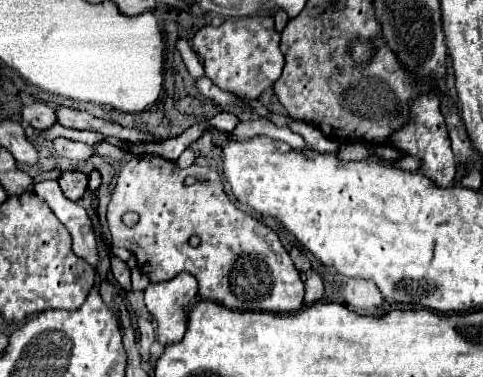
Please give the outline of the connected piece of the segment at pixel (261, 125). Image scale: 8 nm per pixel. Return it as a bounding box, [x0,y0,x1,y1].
[234,116,306,148]

